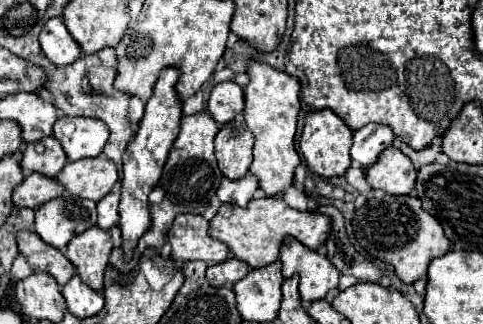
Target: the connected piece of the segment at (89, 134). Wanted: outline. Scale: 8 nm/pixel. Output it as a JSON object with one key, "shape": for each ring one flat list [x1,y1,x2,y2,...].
{"shape":[[59,117,53,135,63,145,67,159,77,161,97,157,109,139,109,129,103,121,91,117]]}

